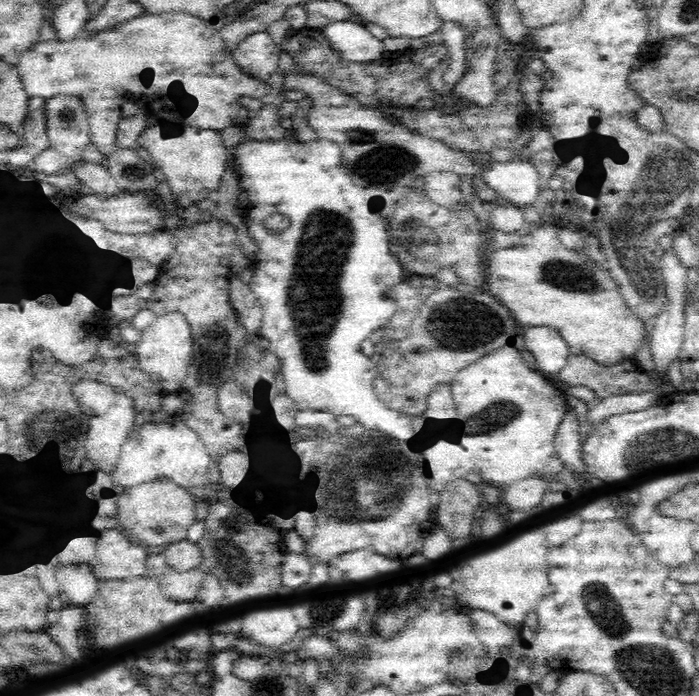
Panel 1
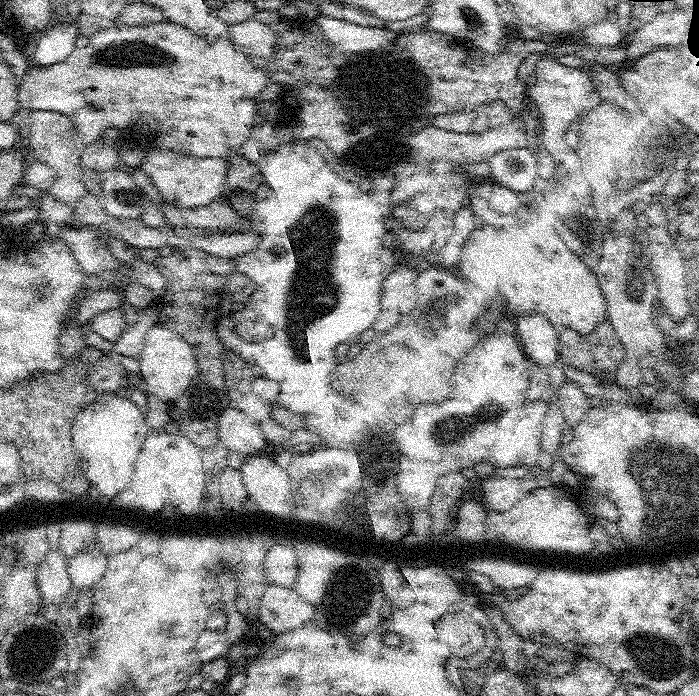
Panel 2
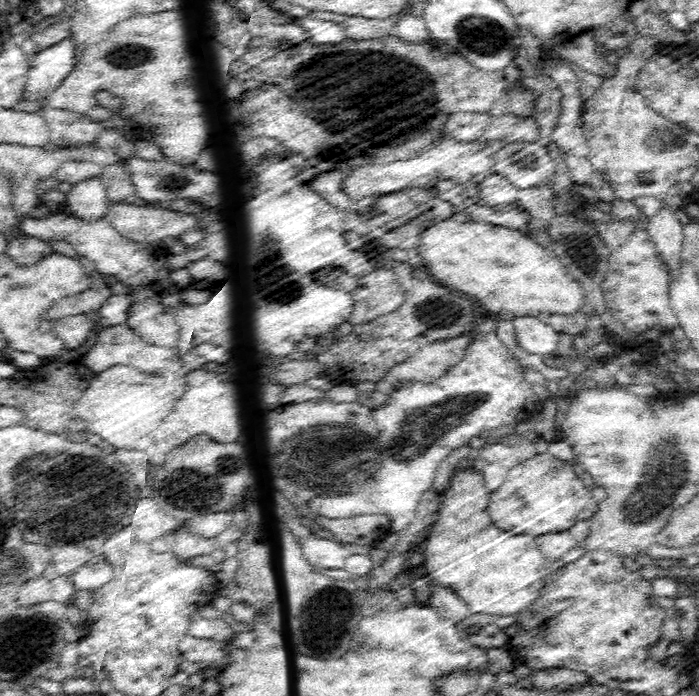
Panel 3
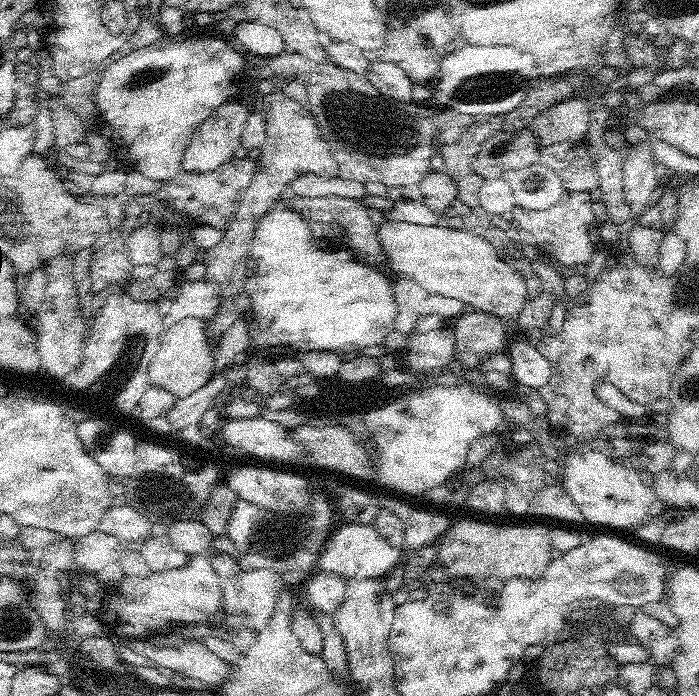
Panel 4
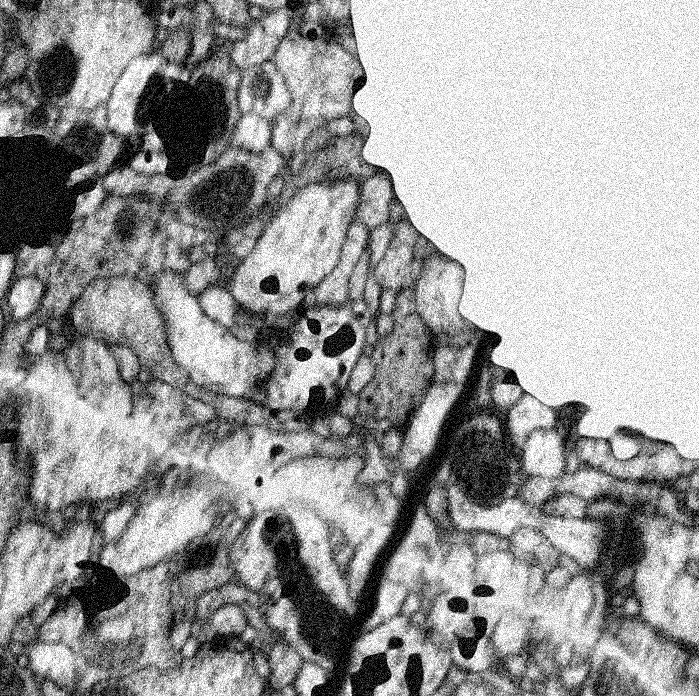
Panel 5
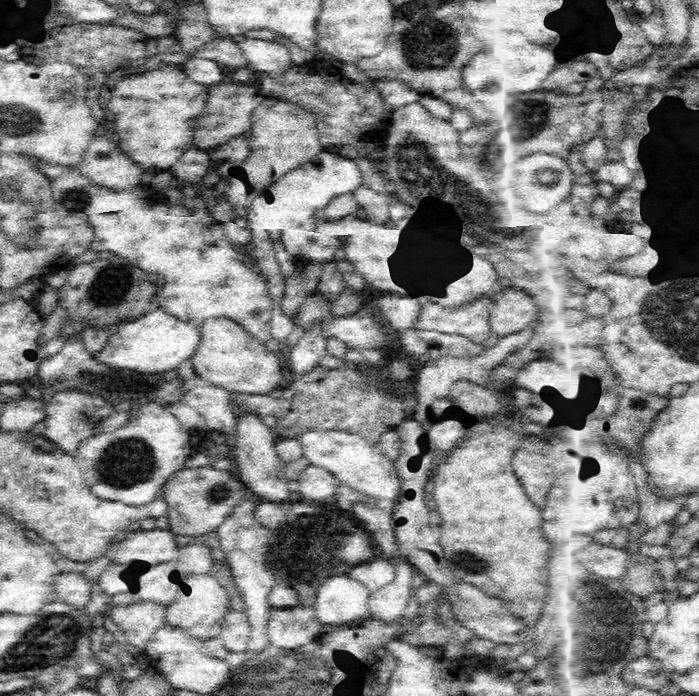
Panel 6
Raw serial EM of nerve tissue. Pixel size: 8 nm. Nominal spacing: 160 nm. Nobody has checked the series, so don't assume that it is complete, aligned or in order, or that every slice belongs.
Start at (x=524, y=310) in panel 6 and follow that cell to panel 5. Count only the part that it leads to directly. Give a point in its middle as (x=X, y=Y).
(x=374, y=209)

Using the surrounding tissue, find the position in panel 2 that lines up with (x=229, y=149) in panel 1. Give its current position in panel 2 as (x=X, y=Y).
(x=229, y=176)

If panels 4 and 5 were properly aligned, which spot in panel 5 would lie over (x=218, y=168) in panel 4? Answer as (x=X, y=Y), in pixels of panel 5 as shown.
(x=140, y=407)

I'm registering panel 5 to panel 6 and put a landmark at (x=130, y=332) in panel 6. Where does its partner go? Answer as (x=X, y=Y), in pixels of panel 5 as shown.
(x=265, y=564)

